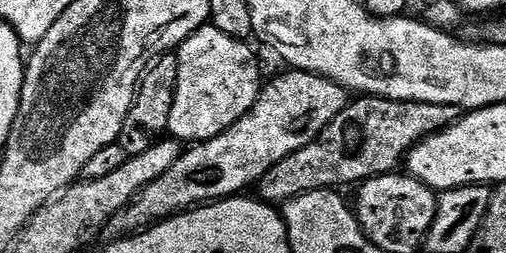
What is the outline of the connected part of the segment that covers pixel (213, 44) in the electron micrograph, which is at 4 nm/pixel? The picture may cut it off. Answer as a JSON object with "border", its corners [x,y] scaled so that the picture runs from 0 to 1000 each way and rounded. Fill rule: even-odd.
{"border":[[[409,99],[374,138],[348,190],[352,332],[328,498],[342,545],[368,573],[401,565],[443,526],[494,443],[510,395],[514,332],[520,324],[510,285],[510,233],[494,178]]]}

